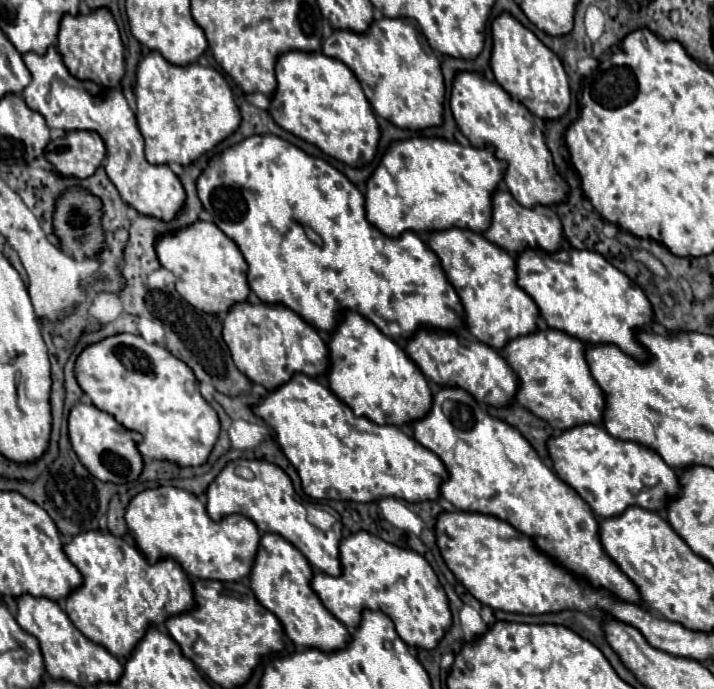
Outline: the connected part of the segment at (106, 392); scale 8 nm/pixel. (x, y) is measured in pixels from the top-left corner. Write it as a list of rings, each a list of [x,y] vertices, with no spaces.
[[[112,334],[100,342],[88,344],[74,362],[74,372],[80,388],[92,400],[96,408],[112,414],[124,428],[142,434],[138,450],[142,456],[156,460],[170,460],[180,466],[198,466],[204,464],[220,432],[218,416],[214,408],[202,398],[198,390],[198,380],[190,366],[176,358],[170,350],[160,344],[150,344],[136,334]]]

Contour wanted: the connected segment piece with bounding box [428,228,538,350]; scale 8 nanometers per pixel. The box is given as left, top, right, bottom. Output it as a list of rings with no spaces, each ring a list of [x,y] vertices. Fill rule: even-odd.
[[[462,228],[436,230],[428,236],[430,250],[440,258],[448,282],[460,296],[464,308],[464,326],[480,342],[502,350],[510,338],[536,330],[538,306],[516,284],[516,260],[506,250],[488,242],[482,234]]]

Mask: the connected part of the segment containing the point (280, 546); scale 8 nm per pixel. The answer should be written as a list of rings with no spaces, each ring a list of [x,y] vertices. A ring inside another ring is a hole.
[[[264,534],[260,538],[254,564],[250,570],[250,588],[258,602],[268,608],[282,622],[286,636],[298,646],[318,646],[318,650],[340,650],[350,638],[346,626],[336,620],[310,588],[312,566],[294,550],[294,546],[280,534]]]

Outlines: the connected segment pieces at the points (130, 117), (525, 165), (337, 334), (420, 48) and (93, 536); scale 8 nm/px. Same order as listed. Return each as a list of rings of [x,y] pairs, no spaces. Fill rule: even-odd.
[[[50,46],[46,54],[26,52],[22,54],[26,68],[32,74],[32,82],[24,88],[22,98],[28,108],[40,112],[46,118],[48,128],[60,130],[92,130],[98,132],[106,144],[106,174],[120,192],[122,200],[134,206],[140,214],[150,214],[160,220],[172,220],[182,208],[186,192],[178,176],[166,164],[148,164],[144,158],[142,134],[136,126],[136,116],[128,106],[120,90],[102,88],[88,80],[74,78],[56,46]]]
[[[458,72],[452,82],[450,110],[470,144],[482,146],[484,142],[490,142],[496,148],[496,158],[508,164],[504,170],[504,184],[522,206],[548,206],[566,198],[566,182],[562,182],[554,168],[538,118],[502,86],[478,72]]]
[[[342,312],[340,322],[336,330],[330,334],[328,340],[330,350],[330,368],[326,372],[330,390],[352,408],[356,416],[364,416],[376,424],[394,424],[402,426],[410,422],[410,418],[418,418],[418,414],[426,414],[426,406],[430,406],[430,386],[424,378],[424,374],[410,362],[408,354],[386,334],[382,334],[374,324],[370,324],[366,318],[362,318],[356,312]]]
[[[376,18],[372,20],[370,28],[366,32],[350,32],[350,30],[334,30],[328,38],[322,42],[322,52],[330,58],[340,60],[346,64],[352,74],[362,84],[362,90],[372,104],[372,108],[392,124],[400,128],[428,128],[442,122],[442,102],[444,102],[444,78],[440,72],[440,62],[434,54],[434,50],[424,44],[422,32],[414,26],[408,18]]]
[[[102,530],[76,534],[64,544],[64,552],[84,580],[82,586],[66,596],[66,614],[86,638],[118,658],[130,654],[130,646],[142,638],[146,626],[158,626],[166,614],[178,614],[178,610],[190,606],[190,578],[172,558],[160,558],[156,564],[150,564],[136,546]]]

